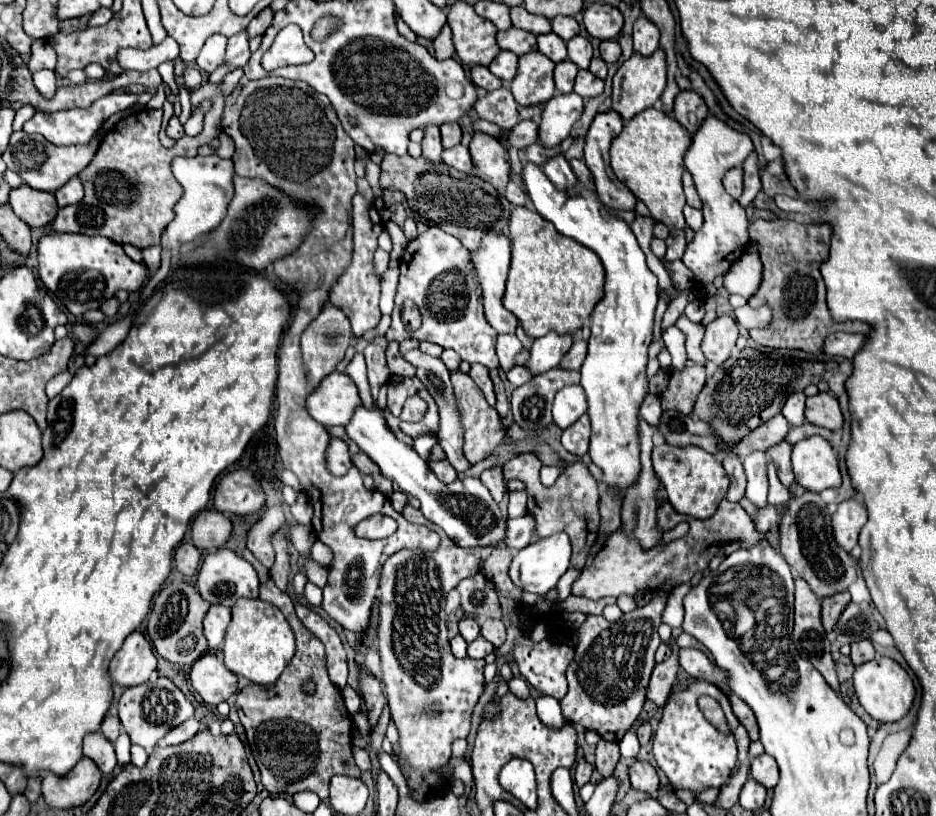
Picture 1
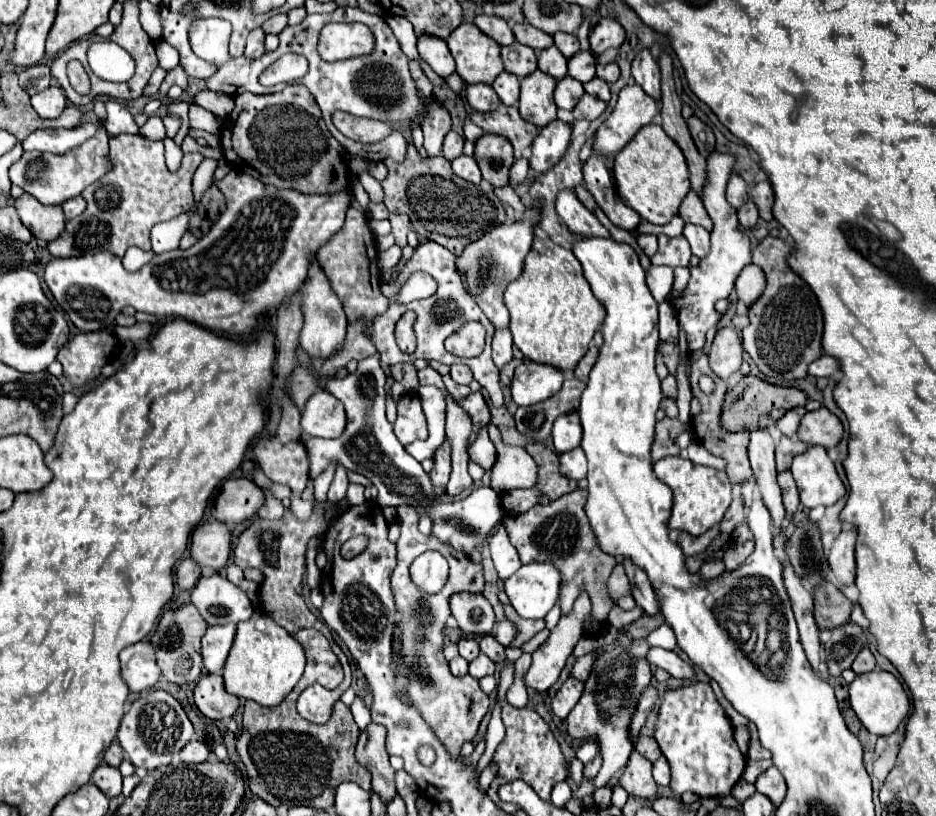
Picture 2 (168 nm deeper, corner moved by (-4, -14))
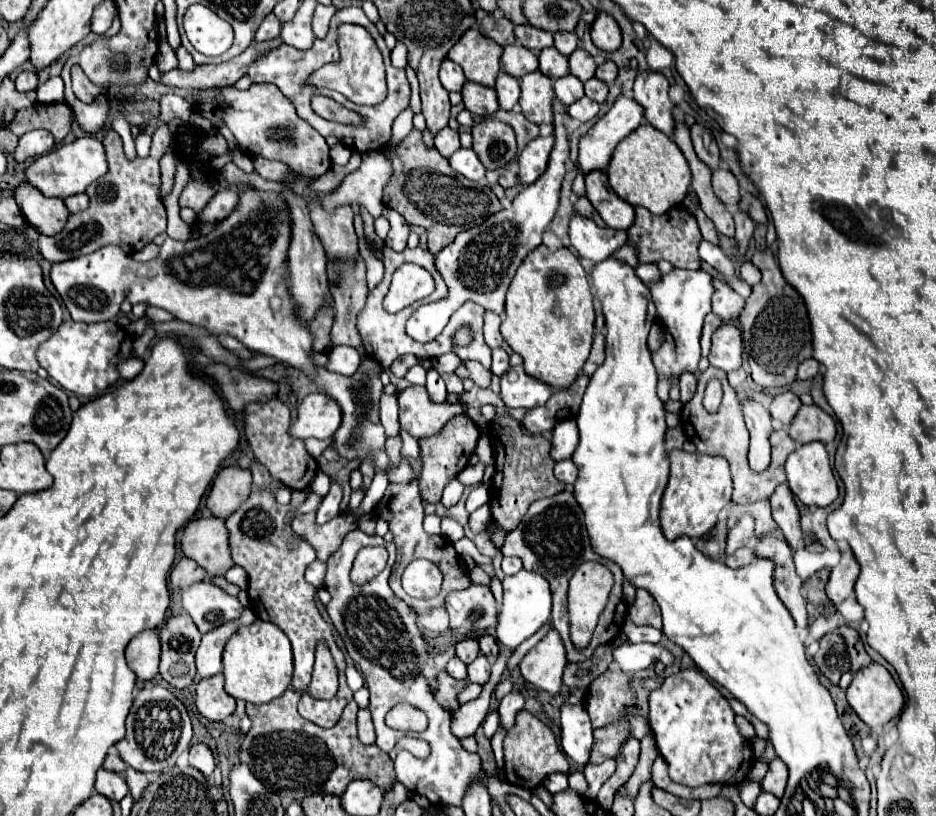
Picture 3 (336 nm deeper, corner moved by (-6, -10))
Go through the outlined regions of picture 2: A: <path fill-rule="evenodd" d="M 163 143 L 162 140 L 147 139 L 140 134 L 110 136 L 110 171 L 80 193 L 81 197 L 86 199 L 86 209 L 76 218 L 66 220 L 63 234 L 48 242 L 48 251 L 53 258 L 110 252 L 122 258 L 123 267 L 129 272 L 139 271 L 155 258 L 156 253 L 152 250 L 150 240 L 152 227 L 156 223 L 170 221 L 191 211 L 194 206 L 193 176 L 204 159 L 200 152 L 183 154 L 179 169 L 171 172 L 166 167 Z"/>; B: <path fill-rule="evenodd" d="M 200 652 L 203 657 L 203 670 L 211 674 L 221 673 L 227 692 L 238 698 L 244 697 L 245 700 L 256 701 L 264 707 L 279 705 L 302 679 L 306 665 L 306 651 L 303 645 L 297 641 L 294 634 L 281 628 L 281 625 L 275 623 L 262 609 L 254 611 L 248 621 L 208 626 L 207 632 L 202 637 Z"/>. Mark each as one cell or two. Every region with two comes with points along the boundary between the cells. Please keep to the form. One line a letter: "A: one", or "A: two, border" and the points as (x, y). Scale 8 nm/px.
A: two, border (152, 250), (144, 250), (134, 245), (122, 257)
B: two, border (236, 624), (235, 634), (221, 672)

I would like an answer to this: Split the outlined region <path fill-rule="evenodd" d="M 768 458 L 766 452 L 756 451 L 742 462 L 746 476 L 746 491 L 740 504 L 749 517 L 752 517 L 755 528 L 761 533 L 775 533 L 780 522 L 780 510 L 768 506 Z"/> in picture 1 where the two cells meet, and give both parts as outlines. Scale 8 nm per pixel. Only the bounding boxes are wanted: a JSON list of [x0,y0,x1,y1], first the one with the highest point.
[[742,451,768,508],[740,498,780,533]]

